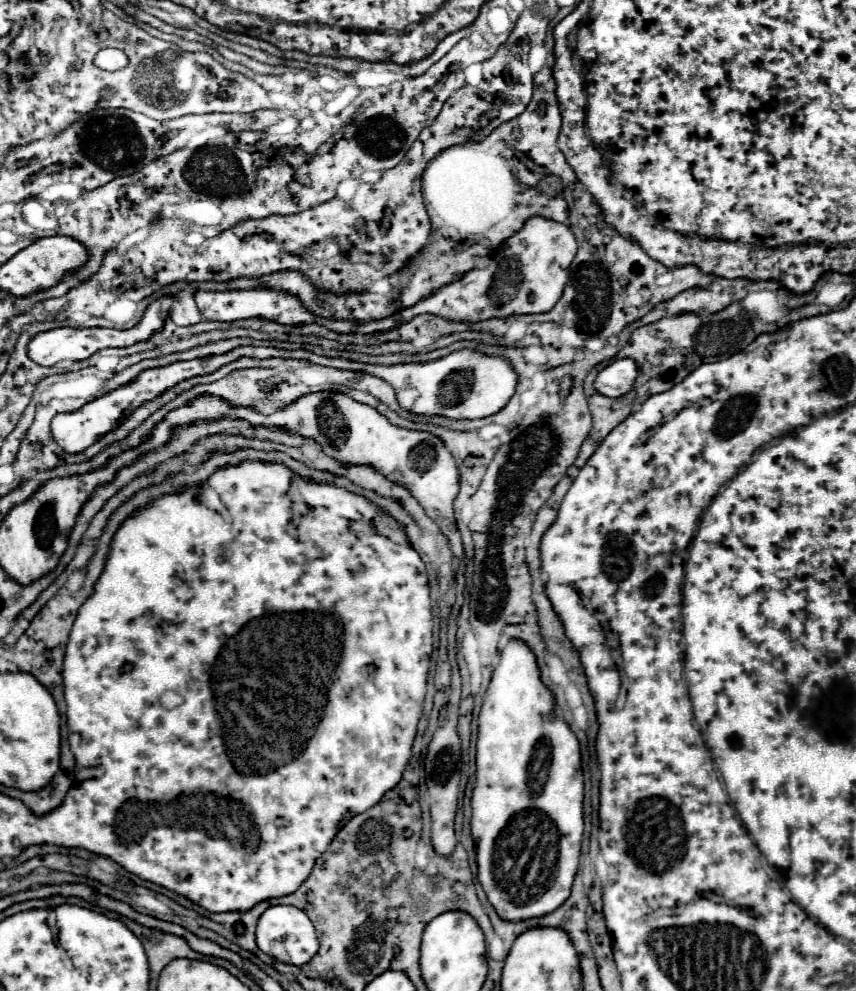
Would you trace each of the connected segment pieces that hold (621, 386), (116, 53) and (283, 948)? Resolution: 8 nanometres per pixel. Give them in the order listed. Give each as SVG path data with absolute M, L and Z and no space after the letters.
M622 358L622 360L614 360L604 370L600 370L594 386L600 394L610 396L610 398L618 398L618 396L624 396L626 392L632 390L636 376L638 376L636 360Z
M102 48L98 54L96 54L96 58L94 58L94 64L98 66L98 68L102 68L102 70L120 70L120 68L124 68L126 64L128 64L128 58L126 58L126 54L122 52L122 50L118 50L118 48Z
M270 906L268 910L264 910L256 924L256 944L264 954L272 956L274 960L282 960L296 966L306 964L310 956L318 952L315 928L310 918L296 906Z

